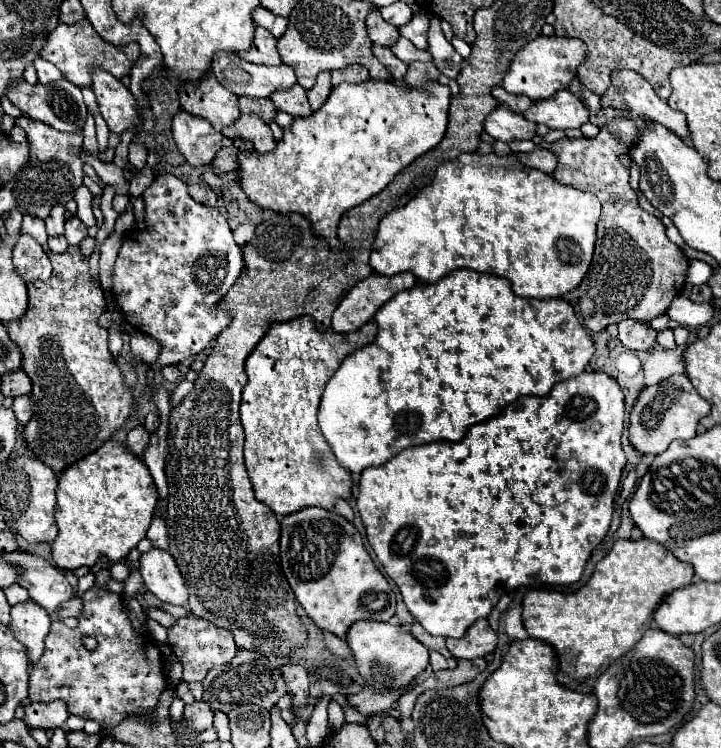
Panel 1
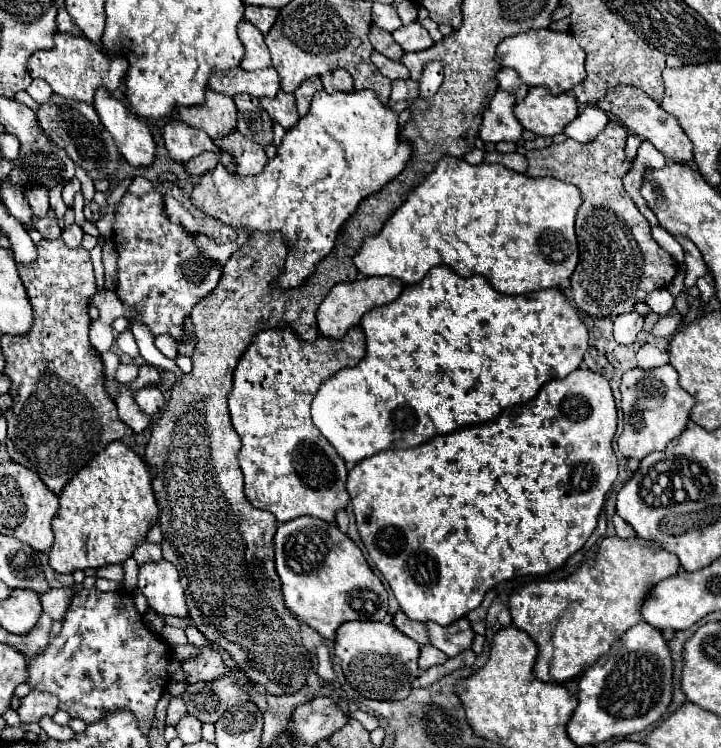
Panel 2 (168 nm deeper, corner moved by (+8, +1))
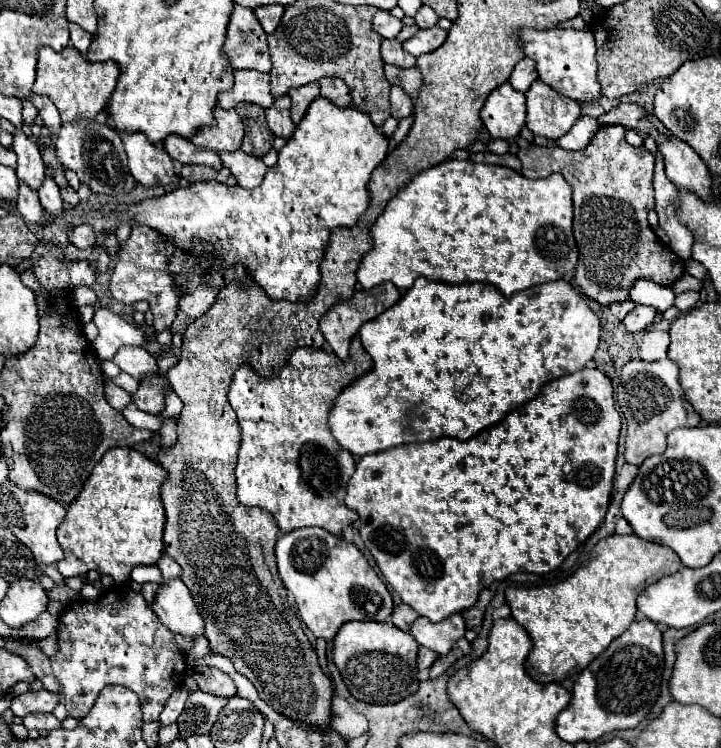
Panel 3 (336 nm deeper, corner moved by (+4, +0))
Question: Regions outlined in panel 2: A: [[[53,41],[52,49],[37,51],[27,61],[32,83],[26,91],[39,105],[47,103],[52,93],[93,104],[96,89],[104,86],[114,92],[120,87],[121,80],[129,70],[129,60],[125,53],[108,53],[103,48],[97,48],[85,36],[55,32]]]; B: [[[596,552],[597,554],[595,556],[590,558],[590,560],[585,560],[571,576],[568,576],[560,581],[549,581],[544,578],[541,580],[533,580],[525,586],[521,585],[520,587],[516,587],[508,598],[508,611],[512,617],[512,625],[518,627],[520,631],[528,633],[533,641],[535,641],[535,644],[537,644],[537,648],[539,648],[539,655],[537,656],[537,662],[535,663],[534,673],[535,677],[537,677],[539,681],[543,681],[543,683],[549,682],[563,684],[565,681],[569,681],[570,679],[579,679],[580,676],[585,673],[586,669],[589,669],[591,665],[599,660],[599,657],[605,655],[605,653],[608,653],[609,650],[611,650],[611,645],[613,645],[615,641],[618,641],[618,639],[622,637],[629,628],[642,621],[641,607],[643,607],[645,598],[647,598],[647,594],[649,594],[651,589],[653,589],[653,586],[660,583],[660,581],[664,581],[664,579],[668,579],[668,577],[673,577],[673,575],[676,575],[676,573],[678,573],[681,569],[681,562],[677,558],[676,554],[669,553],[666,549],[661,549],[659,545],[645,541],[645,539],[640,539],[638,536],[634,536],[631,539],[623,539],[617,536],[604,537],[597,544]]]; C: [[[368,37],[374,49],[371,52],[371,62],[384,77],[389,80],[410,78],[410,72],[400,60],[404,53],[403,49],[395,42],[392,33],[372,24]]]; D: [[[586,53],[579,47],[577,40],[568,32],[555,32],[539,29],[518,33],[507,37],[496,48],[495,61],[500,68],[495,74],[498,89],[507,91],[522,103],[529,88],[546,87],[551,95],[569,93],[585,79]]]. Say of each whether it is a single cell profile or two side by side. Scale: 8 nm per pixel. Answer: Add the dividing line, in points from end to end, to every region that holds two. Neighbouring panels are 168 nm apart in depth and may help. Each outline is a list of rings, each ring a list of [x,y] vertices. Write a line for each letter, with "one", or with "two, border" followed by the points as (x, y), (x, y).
A: two, border (32, 79), (42, 78), (54, 92)
B: one
C: two, border (374, 51), (377, 50), (389, 58), (399, 60)
D: two, border (500, 70), (506, 68), (513, 70), (528, 88)

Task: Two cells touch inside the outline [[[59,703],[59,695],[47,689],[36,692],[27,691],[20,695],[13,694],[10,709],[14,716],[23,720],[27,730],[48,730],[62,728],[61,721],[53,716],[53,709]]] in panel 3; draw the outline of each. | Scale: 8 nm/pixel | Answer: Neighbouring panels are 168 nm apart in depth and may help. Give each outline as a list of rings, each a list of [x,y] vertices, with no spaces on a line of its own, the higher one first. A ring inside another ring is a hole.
[[[47,689],[36,692],[27,691],[20,695],[13,694],[10,709],[14,716],[25,717],[34,712],[52,713],[59,703],[59,695]]]
[[[34,712],[25,717],[22,717],[23,726],[27,730],[48,730],[51,731],[56,728],[62,728],[61,721],[57,720],[53,713]]]

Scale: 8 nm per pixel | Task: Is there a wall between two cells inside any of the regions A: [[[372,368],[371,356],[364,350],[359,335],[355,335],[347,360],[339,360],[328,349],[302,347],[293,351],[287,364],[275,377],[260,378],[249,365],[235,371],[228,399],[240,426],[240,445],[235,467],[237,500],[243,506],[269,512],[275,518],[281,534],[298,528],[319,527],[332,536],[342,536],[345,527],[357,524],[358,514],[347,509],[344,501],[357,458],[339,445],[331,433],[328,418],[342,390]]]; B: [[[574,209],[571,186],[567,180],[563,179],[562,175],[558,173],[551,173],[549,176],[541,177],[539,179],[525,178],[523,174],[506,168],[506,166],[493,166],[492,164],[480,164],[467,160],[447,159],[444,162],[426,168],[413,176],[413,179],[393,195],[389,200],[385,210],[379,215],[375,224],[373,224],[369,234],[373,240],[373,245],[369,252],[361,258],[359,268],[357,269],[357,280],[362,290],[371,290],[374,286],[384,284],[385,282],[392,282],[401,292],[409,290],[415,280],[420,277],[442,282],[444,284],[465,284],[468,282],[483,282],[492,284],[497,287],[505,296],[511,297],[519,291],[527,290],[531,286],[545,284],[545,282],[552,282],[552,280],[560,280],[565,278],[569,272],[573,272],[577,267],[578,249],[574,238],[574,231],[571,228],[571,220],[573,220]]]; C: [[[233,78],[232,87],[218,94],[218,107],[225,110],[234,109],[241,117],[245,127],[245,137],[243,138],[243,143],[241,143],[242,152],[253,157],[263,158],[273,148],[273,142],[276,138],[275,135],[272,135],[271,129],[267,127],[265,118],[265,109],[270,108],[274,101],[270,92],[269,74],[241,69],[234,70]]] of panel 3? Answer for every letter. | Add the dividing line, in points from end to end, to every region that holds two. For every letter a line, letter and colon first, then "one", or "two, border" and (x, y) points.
A: one
B: one
C: two, border (234, 109), (240, 102), (256, 103), (264, 109)

